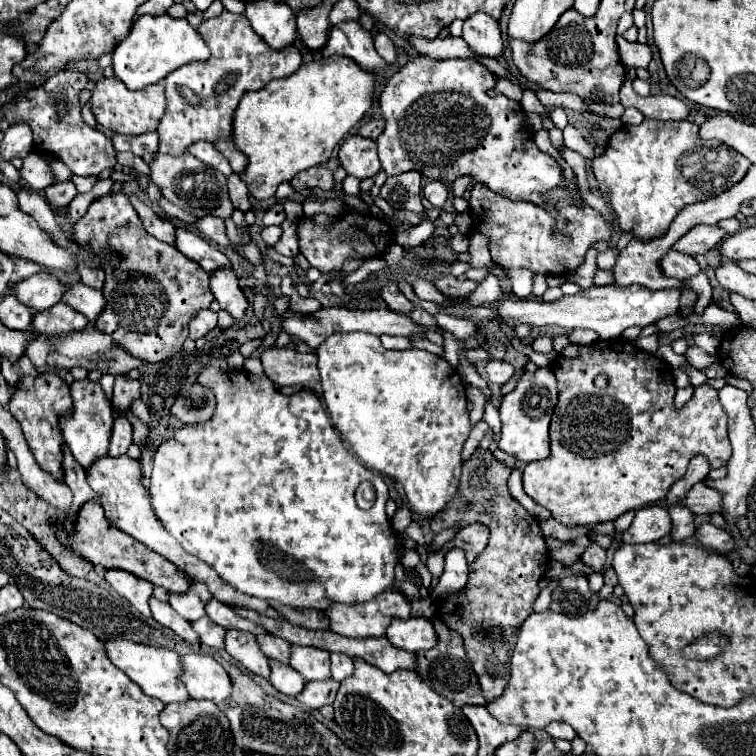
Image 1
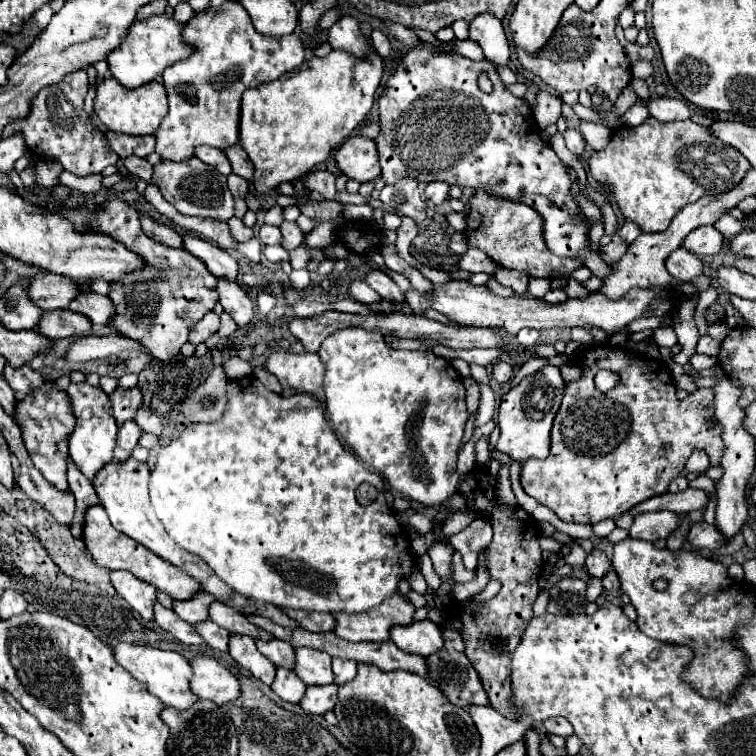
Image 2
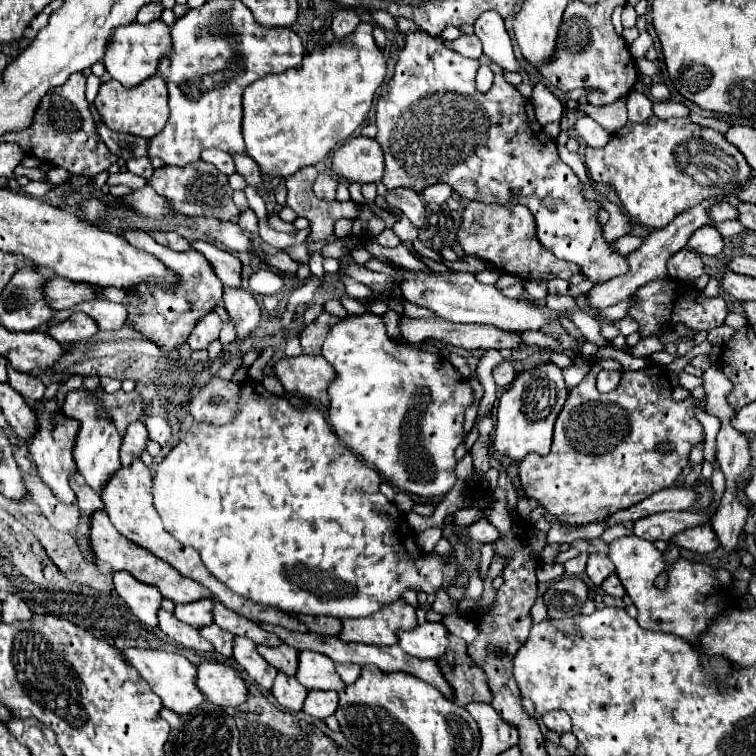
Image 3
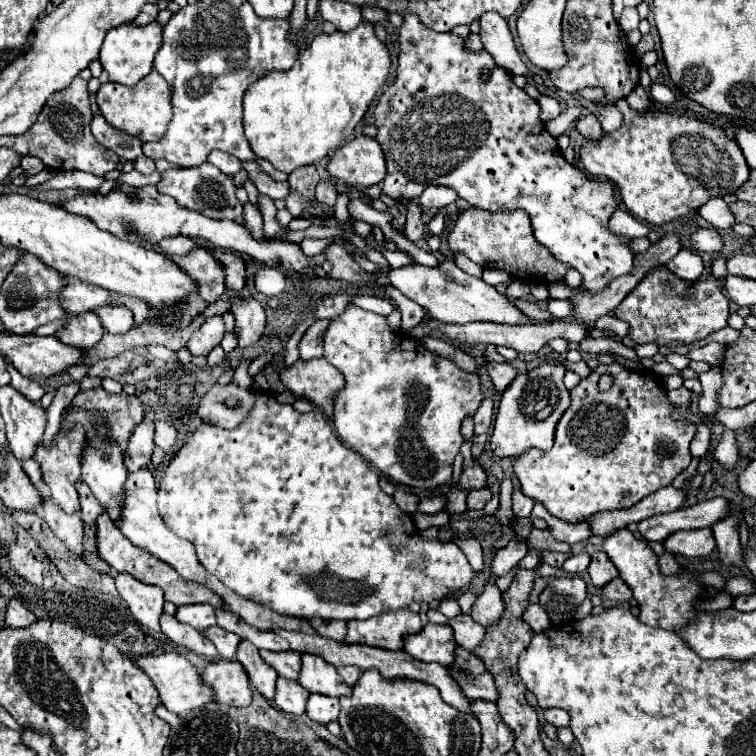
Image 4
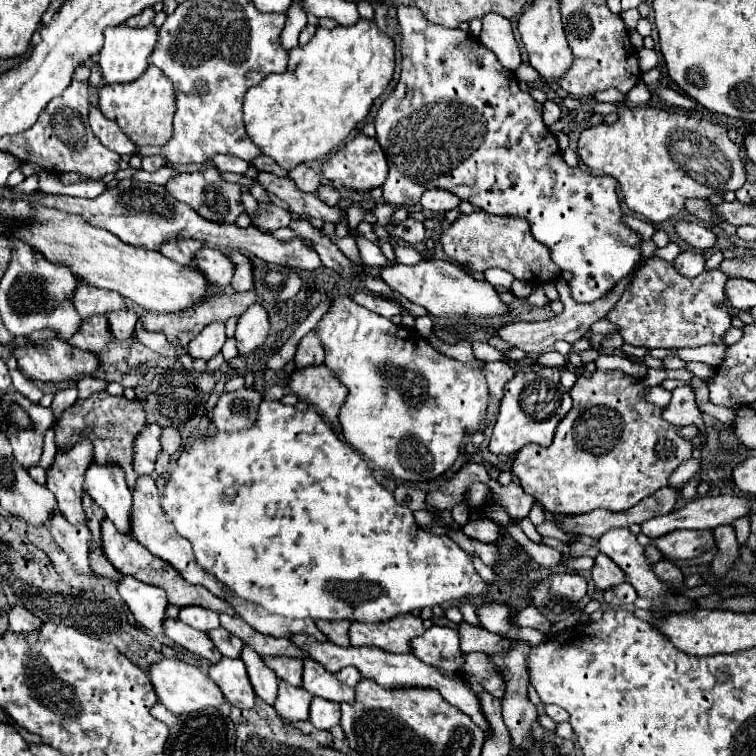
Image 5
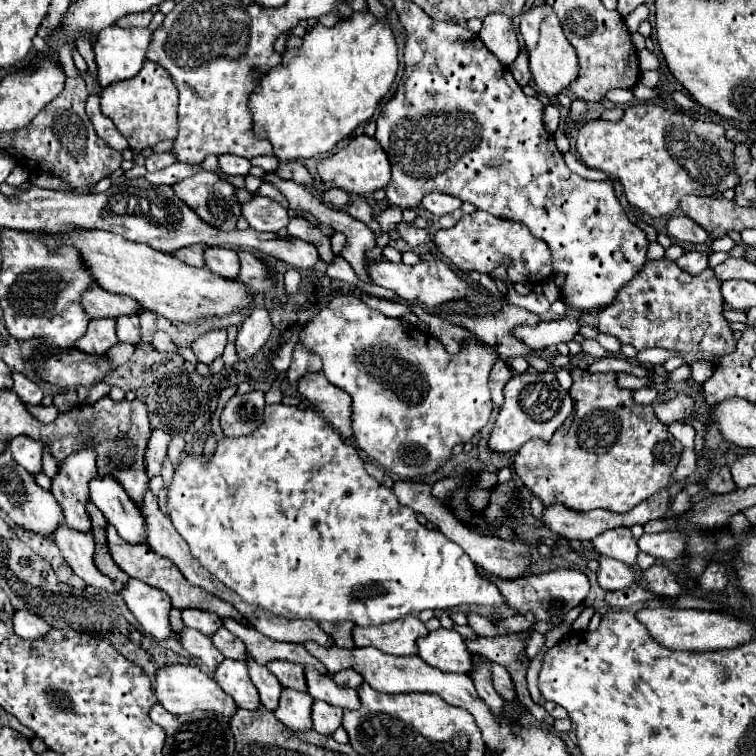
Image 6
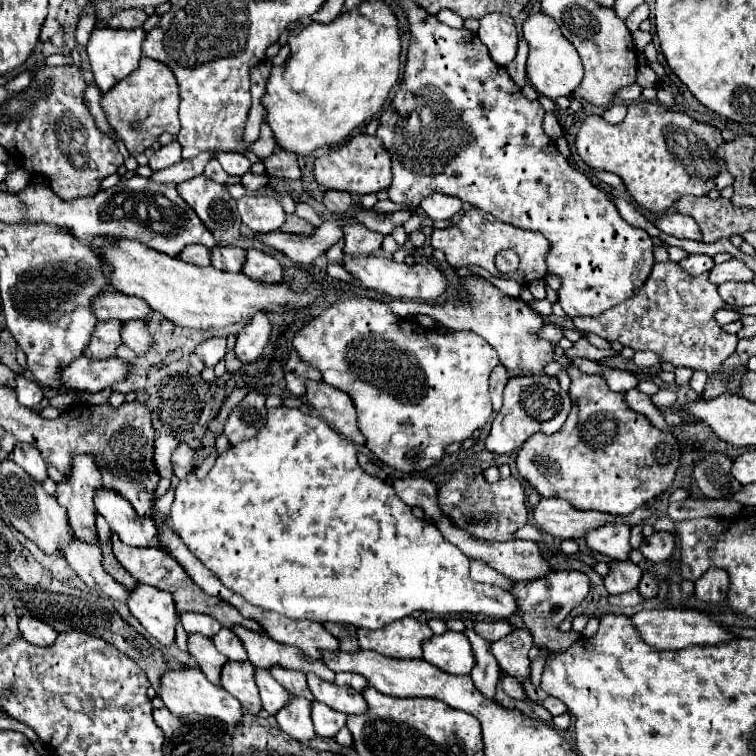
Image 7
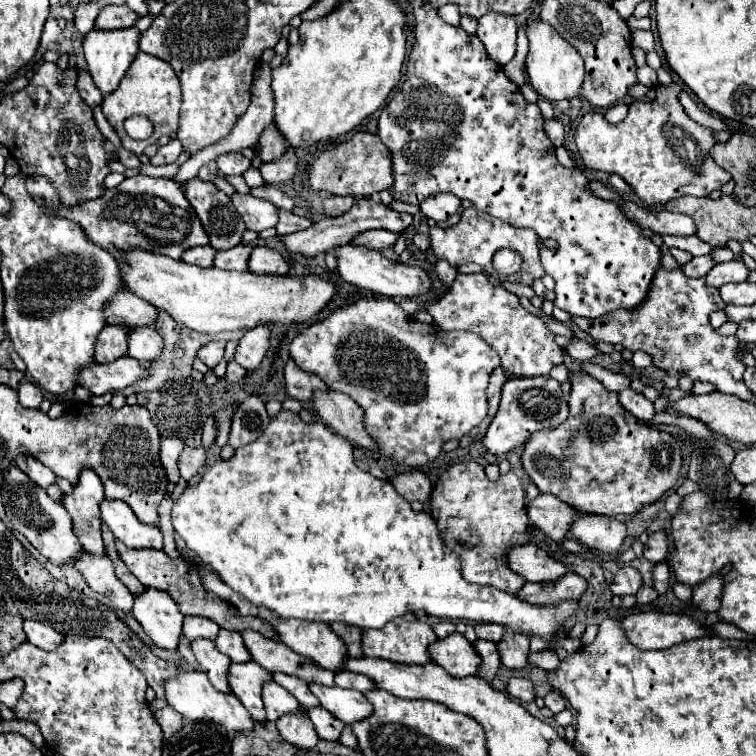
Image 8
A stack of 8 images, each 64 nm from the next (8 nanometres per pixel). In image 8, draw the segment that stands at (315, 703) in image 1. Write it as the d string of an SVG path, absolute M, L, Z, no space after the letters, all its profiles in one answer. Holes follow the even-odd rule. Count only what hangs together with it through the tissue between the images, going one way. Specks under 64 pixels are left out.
M320 706L308 710L308 716L310 716L310 720L312 720L312 724L314 724L314 728L322 740L338 742L342 730L344 730L344 724L338 718L334 718L330 712L326 712Z

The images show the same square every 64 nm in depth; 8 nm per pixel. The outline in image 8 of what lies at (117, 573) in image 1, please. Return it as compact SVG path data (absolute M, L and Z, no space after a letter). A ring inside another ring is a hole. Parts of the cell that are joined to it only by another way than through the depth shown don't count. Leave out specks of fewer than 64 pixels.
M148 588L148 592L136 596L132 616L142 624L144 632L158 648L178 648L184 616L166 592Z

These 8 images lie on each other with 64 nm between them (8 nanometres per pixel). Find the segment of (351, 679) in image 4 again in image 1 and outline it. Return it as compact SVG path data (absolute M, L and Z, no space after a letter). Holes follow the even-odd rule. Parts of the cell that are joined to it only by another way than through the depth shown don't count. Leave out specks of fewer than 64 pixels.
M332 654L332 678L342 682L348 674L354 672L354 662L346 654Z

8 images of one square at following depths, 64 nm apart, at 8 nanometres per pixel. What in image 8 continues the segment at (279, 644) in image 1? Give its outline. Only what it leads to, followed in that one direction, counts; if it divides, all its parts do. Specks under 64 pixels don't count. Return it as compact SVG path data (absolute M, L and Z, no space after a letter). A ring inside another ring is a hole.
M280 672L274 674L274 680L276 680L282 688L286 688L286 690L300 702L302 708L310 710L310 708L316 708L316 706L318 706L316 696L312 696L312 692L310 692L310 688L308 688L308 684L306 684L304 680L298 680L296 676L286 676L286 674L280 674Z

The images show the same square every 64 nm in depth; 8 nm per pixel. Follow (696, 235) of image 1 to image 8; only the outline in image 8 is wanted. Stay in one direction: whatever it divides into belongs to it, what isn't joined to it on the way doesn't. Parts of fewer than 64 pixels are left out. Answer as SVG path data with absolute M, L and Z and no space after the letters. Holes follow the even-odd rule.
M630 200L620 202L620 210L626 214L628 220L638 224L640 228L648 228L660 236L664 234L678 234L678 236L690 236L696 232L694 220L686 214L670 214L670 212L652 212L646 208L640 208L638 204Z

